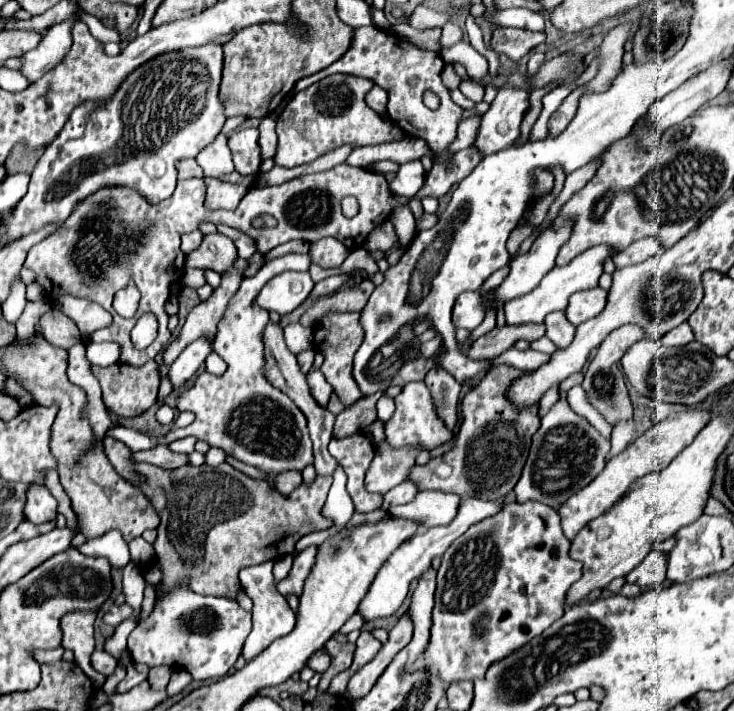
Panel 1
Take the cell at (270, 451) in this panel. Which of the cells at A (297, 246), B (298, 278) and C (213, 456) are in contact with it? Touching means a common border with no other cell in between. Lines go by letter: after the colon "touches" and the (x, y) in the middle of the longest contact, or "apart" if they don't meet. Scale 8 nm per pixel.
A: touches (285, 255)
B: touches (269, 281)
C: touches (219, 448)

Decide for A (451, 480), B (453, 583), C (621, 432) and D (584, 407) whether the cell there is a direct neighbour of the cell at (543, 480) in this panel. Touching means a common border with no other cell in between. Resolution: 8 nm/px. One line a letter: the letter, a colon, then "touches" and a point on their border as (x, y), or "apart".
A: touches (527, 456)
B: touches (537, 501)
C: touches (608, 452)
D: touches (587, 420)

